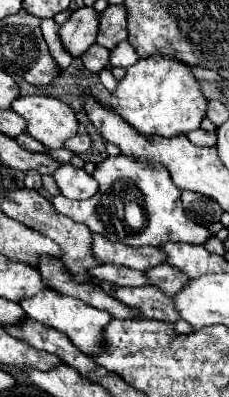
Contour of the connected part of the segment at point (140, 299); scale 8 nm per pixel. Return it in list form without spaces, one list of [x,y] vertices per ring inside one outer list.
[[[107,281],[99,283],[101,289],[115,297],[117,301],[125,303],[127,307],[135,309],[139,317],[143,319],[157,319],[165,323],[173,323],[177,333],[191,333],[193,327],[189,327],[179,315],[175,315],[175,307],[171,307],[171,301],[167,295],[161,291],[155,291],[155,287],[145,285],[145,287],[117,287]]]

